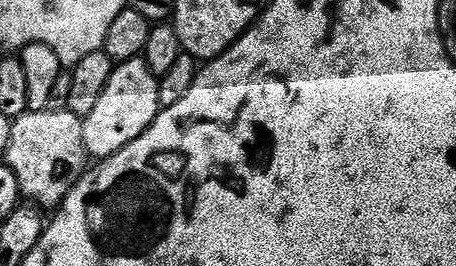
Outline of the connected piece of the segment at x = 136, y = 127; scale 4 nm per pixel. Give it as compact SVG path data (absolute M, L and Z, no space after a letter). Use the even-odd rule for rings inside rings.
M145 61L117 63L110 80L112 84L104 88L96 108L92 108L82 123L87 155L96 160L110 158L132 140L138 139L151 126L162 108L159 104L158 78L150 73Z

